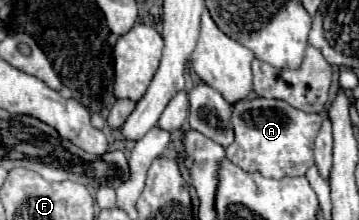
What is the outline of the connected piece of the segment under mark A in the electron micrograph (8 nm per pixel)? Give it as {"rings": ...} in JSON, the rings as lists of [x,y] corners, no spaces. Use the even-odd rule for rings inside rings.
{"rings":[[[243,99],[233,105],[235,141],[225,149],[227,159],[245,171],[259,171],[273,179],[305,175],[305,171],[315,163],[313,143],[321,121],[321,115],[305,113],[279,99]]]}

